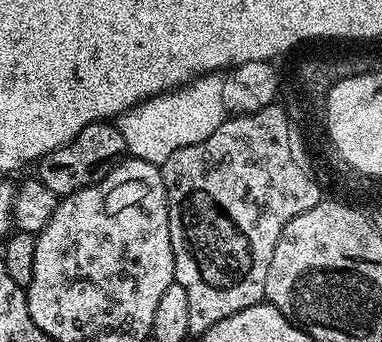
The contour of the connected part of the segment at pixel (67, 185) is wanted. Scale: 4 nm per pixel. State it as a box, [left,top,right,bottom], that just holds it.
[36,122,126,198]

